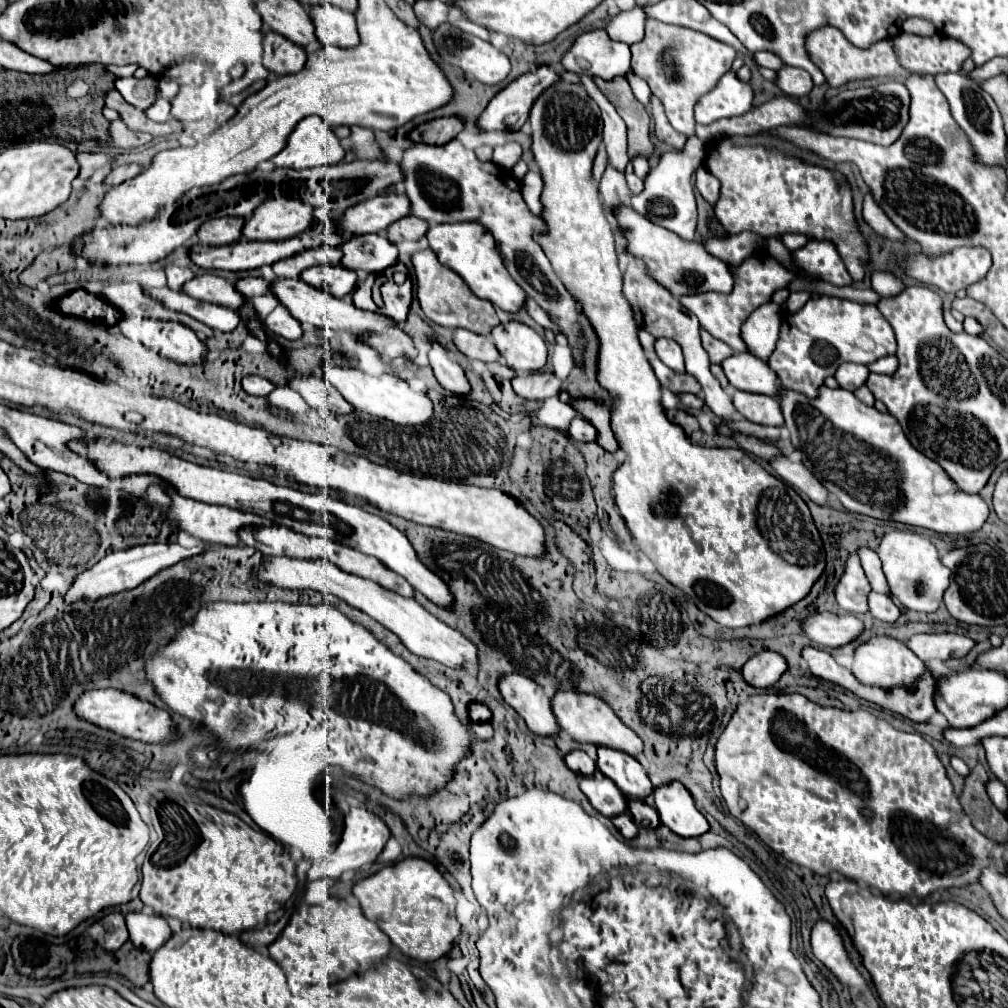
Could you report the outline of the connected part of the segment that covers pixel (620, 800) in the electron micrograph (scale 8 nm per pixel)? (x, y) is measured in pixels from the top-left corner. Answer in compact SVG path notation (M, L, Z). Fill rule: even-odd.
M595 770L595 774L591 776L579 776L579 790L587 796L591 806L607 818L613 818L627 810L623 792L599 770Z

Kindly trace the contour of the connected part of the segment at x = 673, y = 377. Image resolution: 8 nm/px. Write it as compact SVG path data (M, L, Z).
M659 358L651 360L651 366L655 370L655 376L659 378L659 382L671 390L675 396L679 394L699 394L701 392L701 386L697 384L697 380L693 380L693 376L689 376L687 372L685 374L677 374L673 372L671 368L667 368Z

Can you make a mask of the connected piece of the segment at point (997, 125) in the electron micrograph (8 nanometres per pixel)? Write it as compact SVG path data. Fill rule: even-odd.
M937 74L935 82L937 82L939 90L945 94L955 122L969 136L969 140L977 152L977 158L985 164L1005 164L1007 136L1003 130L1003 120L1001 120L995 100L987 92L983 92L977 82L973 82L969 76L963 76L963 74Z

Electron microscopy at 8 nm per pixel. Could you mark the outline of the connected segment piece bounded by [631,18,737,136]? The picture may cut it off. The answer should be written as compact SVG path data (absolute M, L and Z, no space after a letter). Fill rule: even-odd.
M653 18L647 20L645 38L637 44L631 44L631 52L633 52L631 60L633 72L641 76L649 84L651 92L661 100L671 126L687 136L695 134L695 118L693 118L695 102L705 92L715 88L717 80L727 70L731 70L731 64L737 56L737 52L731 46L703 32L685 26L665 24Z

